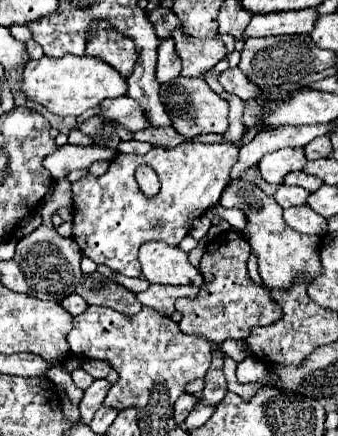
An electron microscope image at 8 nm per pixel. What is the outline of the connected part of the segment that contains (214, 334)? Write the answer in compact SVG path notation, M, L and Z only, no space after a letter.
M227 230L217 234L203 258L201 258L201 274L205 278L205 284L201 286L201 292L197 294L195 300L189 298L179 298L175 302L175 308L183 314L179 322L179 330L183 334L197 334L207 338L213 346L213 358L221 362L213 362L207 376L205 376L205 390L201 392L201 400L205 404L219 404L219 400L227 394L227 380L223 374L223 360L225 354L217 344L229 340L229 338L247 338L253 326L269 326L275 324L277 320L283 318L281 306L269 296L269 290L265 286L255 284L249 278L247 272L247 258L251 254L249 242L243 238L241 232Z

